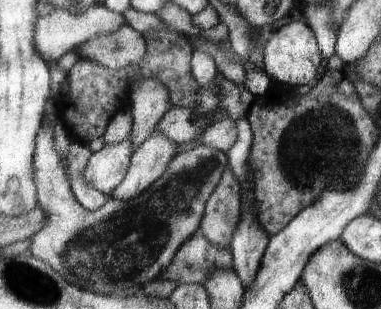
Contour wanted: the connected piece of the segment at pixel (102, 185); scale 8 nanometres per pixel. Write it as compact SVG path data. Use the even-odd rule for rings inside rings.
M134 136L127 138L123 143L107 144L103 151L98 151L92 157L90 166L87 166L87 171L81 175L86 178L86 182L95 189L102 191L107 196L113 196L115 190L121 187L129 175L129 170L132 166L136 147L134 144Z

